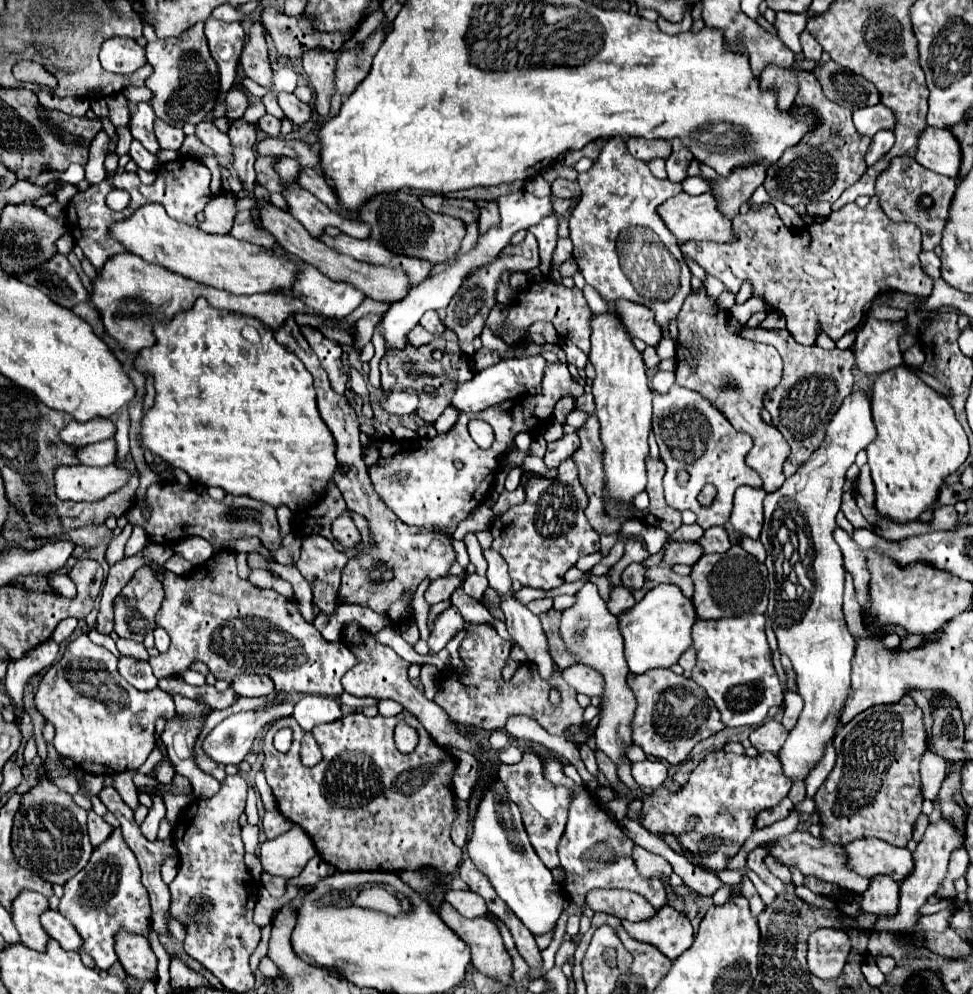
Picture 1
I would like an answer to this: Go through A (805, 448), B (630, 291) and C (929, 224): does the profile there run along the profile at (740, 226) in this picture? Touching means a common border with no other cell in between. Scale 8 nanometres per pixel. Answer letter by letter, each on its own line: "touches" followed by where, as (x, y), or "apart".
A: touches (798, 342)
B: touches (681, 251)
C: touches (900, 221)

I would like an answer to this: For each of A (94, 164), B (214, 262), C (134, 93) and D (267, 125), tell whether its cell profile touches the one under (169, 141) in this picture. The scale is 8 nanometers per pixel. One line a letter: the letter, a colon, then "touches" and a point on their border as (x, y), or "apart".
A: apart
B: apart
C: apart
D: apart

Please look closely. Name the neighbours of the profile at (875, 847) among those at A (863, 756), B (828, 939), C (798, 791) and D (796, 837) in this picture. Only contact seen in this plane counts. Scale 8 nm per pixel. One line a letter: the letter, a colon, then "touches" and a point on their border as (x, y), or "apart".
A: touches (878, 839)
B: apart
C: apart
D: touches (853, 868)

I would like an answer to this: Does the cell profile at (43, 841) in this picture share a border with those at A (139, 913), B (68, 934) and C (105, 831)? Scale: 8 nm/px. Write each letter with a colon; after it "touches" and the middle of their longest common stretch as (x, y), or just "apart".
A: touches (82, 868)
B: apart
C: touches (87, 831)

